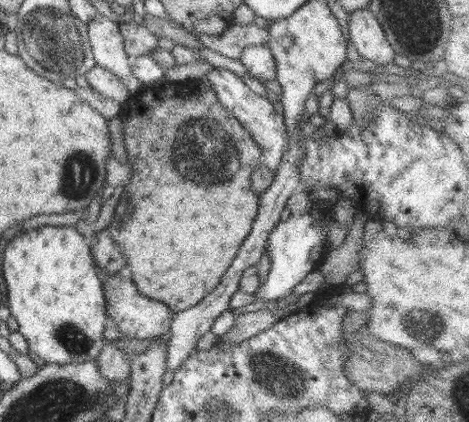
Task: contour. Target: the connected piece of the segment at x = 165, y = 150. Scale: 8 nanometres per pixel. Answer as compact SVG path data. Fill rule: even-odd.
M166 79L159 80L158 83L146 84L142 90L130 95L128 101L122 105L123 109L118 115L124 126L124 146L128 152L128 161L133 166L132 185L128 185L121 194L120 203L116 205L115 216L111 225L106 229L112 239L118 241L122 247L126 259L128 259L127 274L130 276L137 290L147 298L156 302L165 303L170 306L173 313L194 307L206 295L210 295L216 289L222 275L226 273L227 267L230 267L232 259L236 257L242 241L250 233L250 227L258 215L260 207L260 194L250 189L250 175L255 175L263 166L261 164L260 147L252 140L250 133L230 114L218 100L218 96L213 91L212 86L206 86L202 81L188 79L182 82L169 82Z

